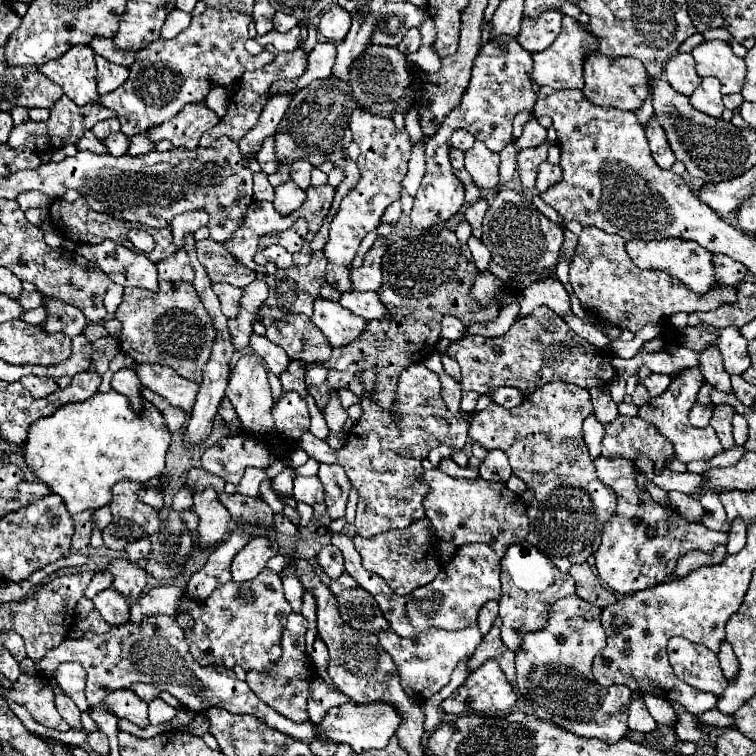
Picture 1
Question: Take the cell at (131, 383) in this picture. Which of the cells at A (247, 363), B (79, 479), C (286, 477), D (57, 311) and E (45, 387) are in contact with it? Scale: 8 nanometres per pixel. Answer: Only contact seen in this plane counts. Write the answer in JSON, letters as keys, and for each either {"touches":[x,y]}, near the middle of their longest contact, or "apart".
{"A":"apart","B":{"touches":[128,400]},"C":"apart","D":"apart","E":"apart"}

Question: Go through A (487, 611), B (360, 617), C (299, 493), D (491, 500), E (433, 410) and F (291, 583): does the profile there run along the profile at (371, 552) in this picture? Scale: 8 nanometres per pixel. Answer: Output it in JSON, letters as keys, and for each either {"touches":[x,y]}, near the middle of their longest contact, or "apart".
{"A":"apart","B":"apart","C":"apart","D":{"touches":[432,526]},"E":{"touches":[389,530]},"F":"apart"}

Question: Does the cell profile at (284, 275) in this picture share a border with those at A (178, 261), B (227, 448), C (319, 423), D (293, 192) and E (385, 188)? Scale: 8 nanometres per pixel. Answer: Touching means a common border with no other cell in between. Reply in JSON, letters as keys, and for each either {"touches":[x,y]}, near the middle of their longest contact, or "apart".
{"A":"apart","B":"apart","C":"apart","D":"apart","E":{"touches":[325,258]}}

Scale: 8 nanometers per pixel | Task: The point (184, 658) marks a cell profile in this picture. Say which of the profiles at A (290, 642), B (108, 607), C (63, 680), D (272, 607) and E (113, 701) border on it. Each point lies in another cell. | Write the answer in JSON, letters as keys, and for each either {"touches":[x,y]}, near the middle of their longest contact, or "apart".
{"A":{"touches":[272,706]},"B":{"touches":[121,624]},"C":{"touches":[85,679]},"D":{"touches":[200,662]},"E":{"touches":[111,691]}}

